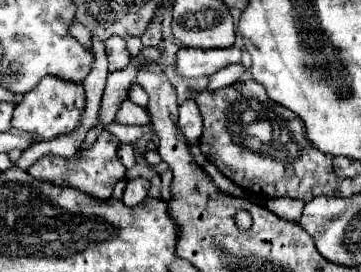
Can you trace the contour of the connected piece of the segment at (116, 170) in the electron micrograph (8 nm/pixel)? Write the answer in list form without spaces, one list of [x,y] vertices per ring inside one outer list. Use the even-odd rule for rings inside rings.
[[[103,132],[103,134],[99,134],[99,138],[89,148],[85,148],[77,156],[73,156],[73,158],[43,156],[27,172],[37,180],[43,180],[43,182],[53,180],[53,184],[59,184],[59,186],[75,186],[75,188],[79,188],[79,190],[95,196],[95,198],[105,200],[105,198],[111,198],[113,186],[121,178],[125,178],[125,166],[117,158],[117,148],[119,148],[119,140],[113,134]]]

